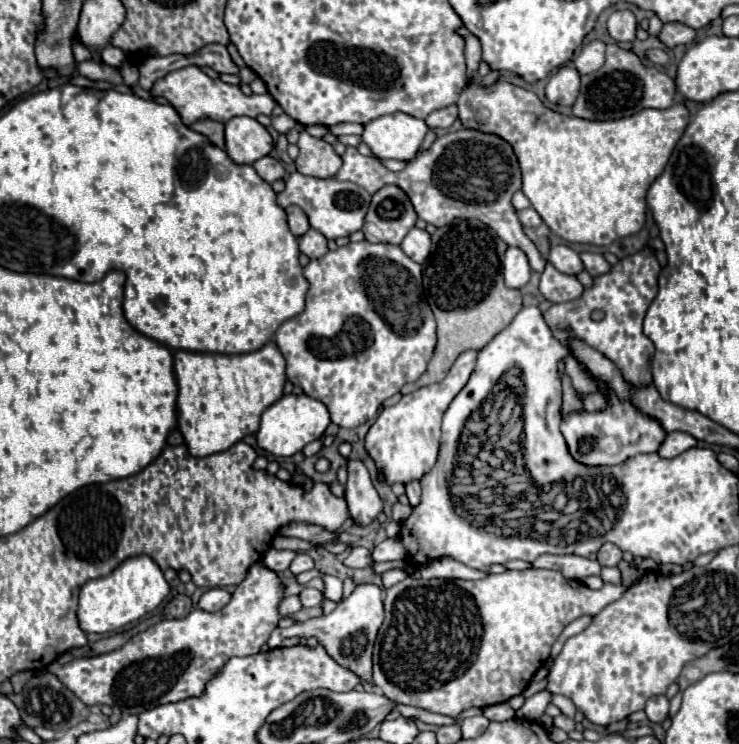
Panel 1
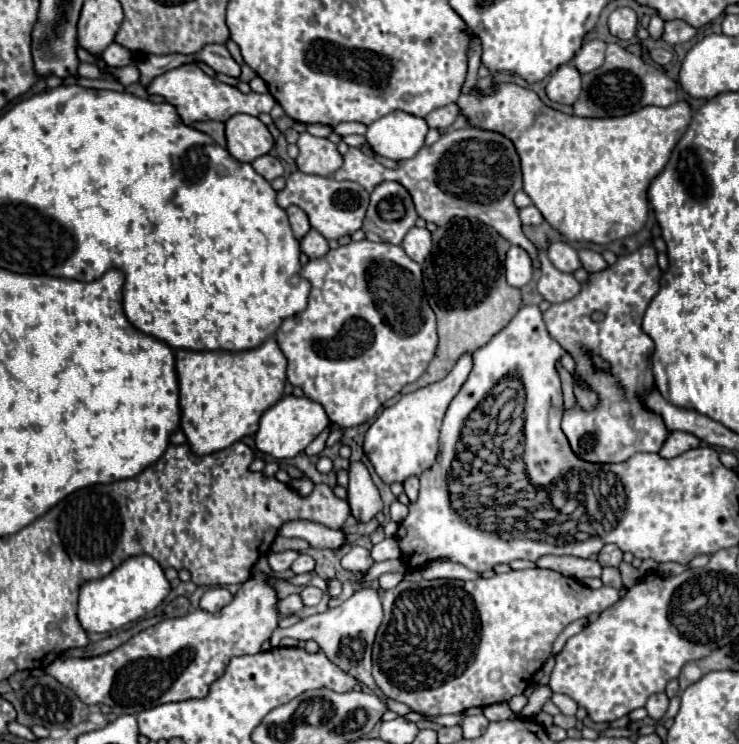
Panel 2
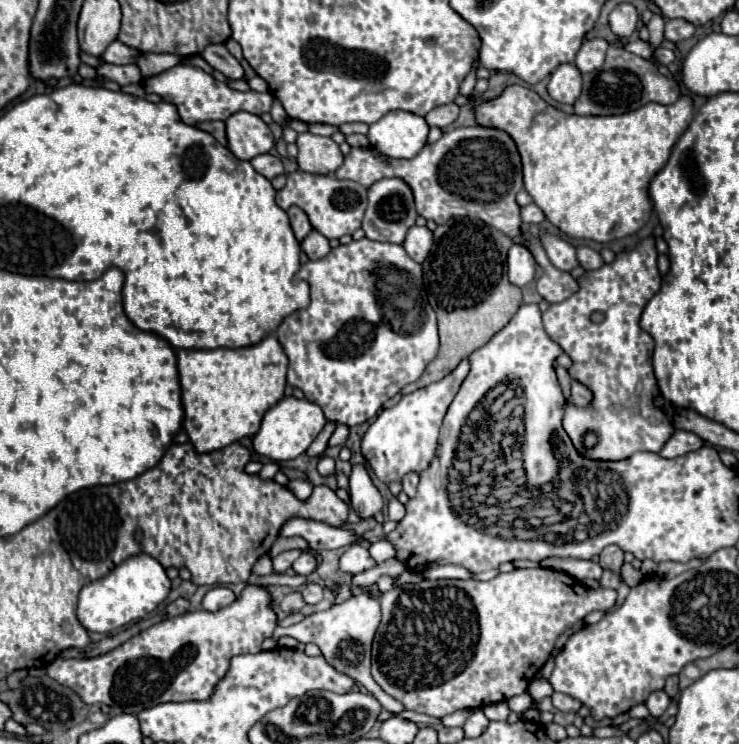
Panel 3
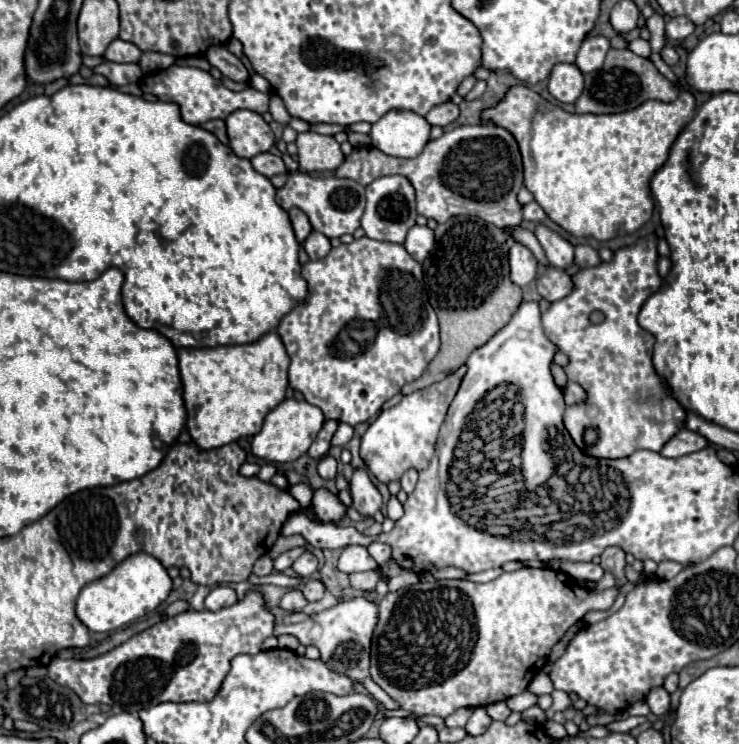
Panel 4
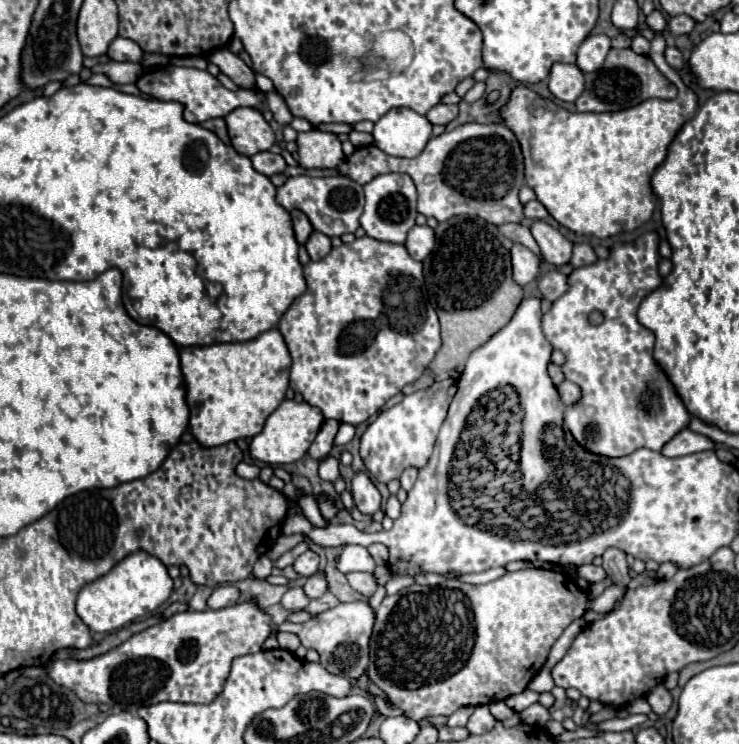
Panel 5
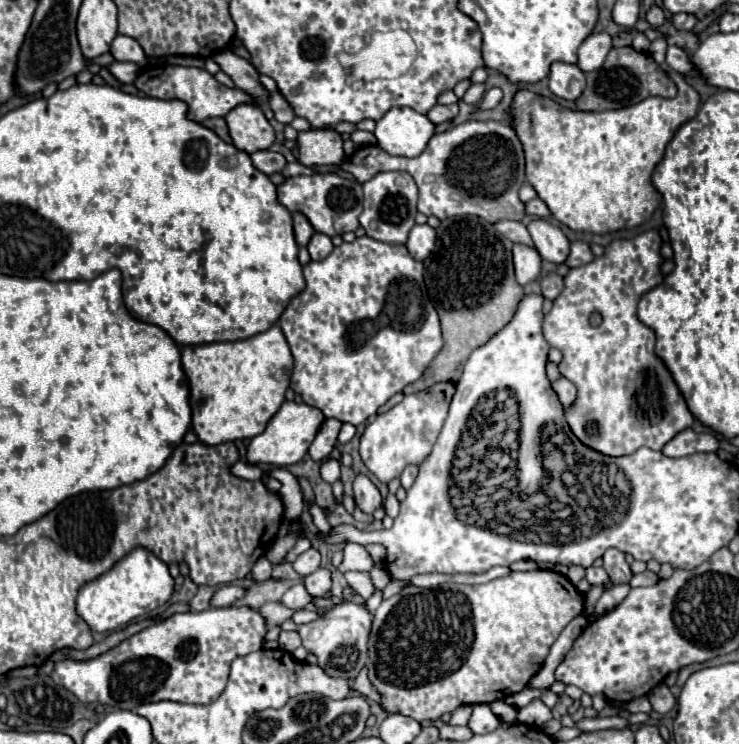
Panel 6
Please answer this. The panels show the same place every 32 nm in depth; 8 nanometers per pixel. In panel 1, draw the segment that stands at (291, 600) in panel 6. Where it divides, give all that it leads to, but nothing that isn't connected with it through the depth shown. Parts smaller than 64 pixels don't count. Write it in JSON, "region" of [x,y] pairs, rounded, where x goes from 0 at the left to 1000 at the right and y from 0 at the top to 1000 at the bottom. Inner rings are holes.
{"region":[[[387,801],[387,804],[379,809],[379,828],[382,828],[382,831],[395,828],[395,825],[401,825],[406,817],[409,817],[409,812],[406,812],[406,804],[403,804],[403,801]]]}

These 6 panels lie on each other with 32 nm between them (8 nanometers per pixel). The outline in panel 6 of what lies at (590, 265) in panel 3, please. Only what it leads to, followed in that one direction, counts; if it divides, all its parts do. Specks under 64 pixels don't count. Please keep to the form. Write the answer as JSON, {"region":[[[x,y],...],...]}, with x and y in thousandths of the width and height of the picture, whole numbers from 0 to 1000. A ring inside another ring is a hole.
{"region":[[[774,325],[774,333],[771,333],[771,344],[766,349],[766,355],[771,360],[779,360],[779,358],[790,358],[790,355],[798,355],[804,349],[804,341],[798,336],[798,331],[793,325]]]}

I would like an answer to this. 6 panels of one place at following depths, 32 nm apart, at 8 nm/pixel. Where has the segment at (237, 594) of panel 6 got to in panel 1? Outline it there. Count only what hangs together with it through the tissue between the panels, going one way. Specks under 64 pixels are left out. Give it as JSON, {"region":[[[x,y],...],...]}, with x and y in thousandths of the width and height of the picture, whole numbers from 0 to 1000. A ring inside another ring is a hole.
{"region":[[[287,790],[287,793],[279,793],[268,809],[268,815],[279,823],[292,823],[298,817],[303,817],[309,812],[311,801],[303,790]]]}

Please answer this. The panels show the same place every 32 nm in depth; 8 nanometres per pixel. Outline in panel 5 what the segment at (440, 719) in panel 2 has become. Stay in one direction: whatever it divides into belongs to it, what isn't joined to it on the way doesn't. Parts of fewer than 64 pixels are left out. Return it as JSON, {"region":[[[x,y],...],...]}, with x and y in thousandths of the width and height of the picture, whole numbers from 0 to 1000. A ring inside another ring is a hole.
{"region":[[[639,949],[620,952],[620,954],[606,965],[606,973],[609,973],[609,976],[631,976],[636,960],[639,960]]]}

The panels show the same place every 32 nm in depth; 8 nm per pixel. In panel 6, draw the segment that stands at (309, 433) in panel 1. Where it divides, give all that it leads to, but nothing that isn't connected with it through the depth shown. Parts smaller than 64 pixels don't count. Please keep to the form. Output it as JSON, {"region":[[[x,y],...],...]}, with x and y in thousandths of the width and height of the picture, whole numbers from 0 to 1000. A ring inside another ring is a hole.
{"region":[[[387,538],[379,546],[379,551],[365,562],[357,581],[338,591],[336,610],[333,610],[336,621],[338,624],[365,624],[365,626],[390,626],[390,624],[406,621],[411,610],[417,608],[417,599],[422,597],[436,567],[438,567],[438,556],[430,548]]]}

